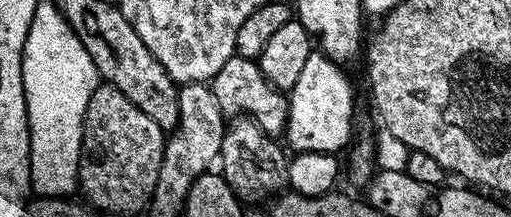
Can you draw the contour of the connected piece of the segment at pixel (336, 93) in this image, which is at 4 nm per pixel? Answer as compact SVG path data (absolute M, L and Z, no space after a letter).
M311 50L300 78L288 93L290 113L284 139L288 147L290 142L291 152L338 153L341 147L346 149L351 146L350 134L353 133L354 127L350 122L354 119L354 91L342 71L345 70L323 55L321 50Z

